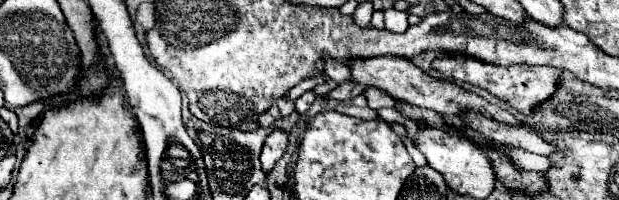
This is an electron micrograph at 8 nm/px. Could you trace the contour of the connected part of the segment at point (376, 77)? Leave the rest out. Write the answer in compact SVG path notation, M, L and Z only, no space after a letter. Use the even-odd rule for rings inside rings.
M375 56L375 58L369 58L369 60L351 60L349 68L351 68L351 78L345 80L345 82L341 82L329 94L331 100L345 102L349 98L355 98L355 96L363 94L367 88L379 88L379 90L387 92L391 98L395 98L395 100L405 100L405 102L421 106L421 108L431 108L431 110L441 112L445 116L459 116L461 112L465 112L469 108L469 110L475 110L475 112L483 112L483 114L487 114L487 116L491 116L495 120L507 122L507 124L527 126L527 124L515 120L507 110L501 110L501 108L489 104L481 96L471 94L471 92L463 90L461 86L457 86L453 82L443 82L443 80L427 76L411 60L403 60L403 56L401 58L397 58L397 56Z

